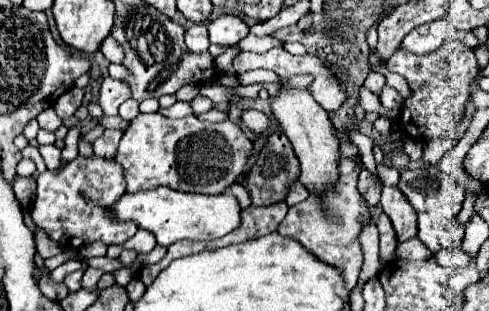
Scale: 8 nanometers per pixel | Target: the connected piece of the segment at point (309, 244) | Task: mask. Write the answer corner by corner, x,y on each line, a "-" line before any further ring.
339,159
339,183
335,191
325,193
325,199
317,199
309,195
303,203
297,203
289,207
287,217
281,221
277,233
289,239
297,239
309,253
313,253
319,261
325,261
327,265
333,265
341,269
341,275
345,277
345,287
351,291
357,283
357,275
363,265
363,253
361,245
357,241
361,227
369,223
371,219
379,219
383,213
381,207
367,207
367,203
361,199
357,191
357,175
359,165
351,159

